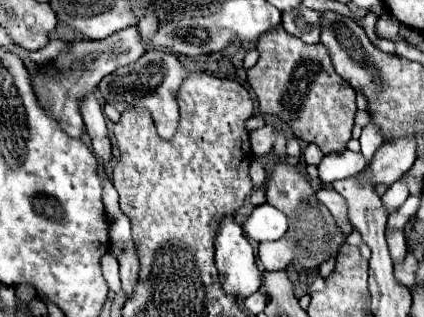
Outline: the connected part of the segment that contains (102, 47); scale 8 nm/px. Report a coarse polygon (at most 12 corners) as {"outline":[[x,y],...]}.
{"outline":[[137,27],[73,41],[31,75],[39,105],[83,135],[81,99],[137,61]]}

